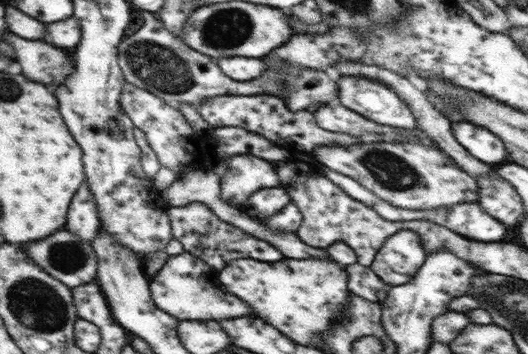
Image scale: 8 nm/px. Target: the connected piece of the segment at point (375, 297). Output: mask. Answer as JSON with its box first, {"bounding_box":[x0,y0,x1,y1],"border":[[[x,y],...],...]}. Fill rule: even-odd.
{"bounding_box":[345,264,391,304],"border":[[[350,264],[345,266],[348,273],[348,288],[353,294],[364,298],[367,302],[382,304],[387,298],[391,285],[386,284],[368,266]]]}

